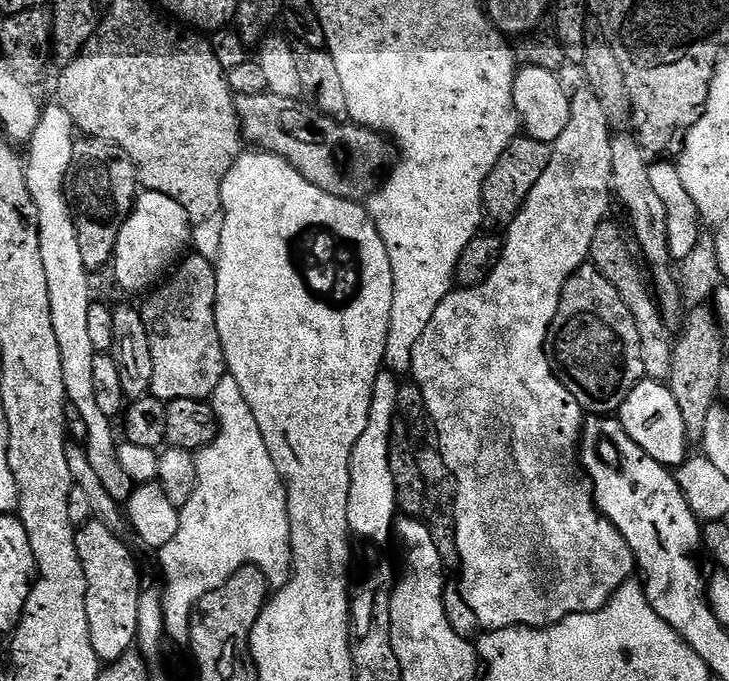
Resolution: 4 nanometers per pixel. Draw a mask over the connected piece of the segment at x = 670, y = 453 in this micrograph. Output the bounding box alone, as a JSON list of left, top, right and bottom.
[618,379,690,466]

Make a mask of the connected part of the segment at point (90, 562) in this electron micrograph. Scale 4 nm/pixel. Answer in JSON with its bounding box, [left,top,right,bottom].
[76,522,140,662]

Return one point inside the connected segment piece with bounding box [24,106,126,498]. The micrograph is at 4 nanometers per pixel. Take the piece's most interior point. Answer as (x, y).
(49, 151)

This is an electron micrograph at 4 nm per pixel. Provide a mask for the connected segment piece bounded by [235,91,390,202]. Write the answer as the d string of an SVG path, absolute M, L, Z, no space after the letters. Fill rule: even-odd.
M270 91L249 96L236 96L235 101L236 117L240 120L243 139L247 143L249 140L252 143L249 145L257 149L282 156L286 162L290 162L290 166L294 166L294 170L298 170L298 174L302 174L302 178L306 178L306 182L318 186L318 190L326 190L326 194L334 194L343 200L367 201L377 187L378 181L389 171L389 141L373 128L363 128L361 124L335 120L322 114L303 99L282 98Z

